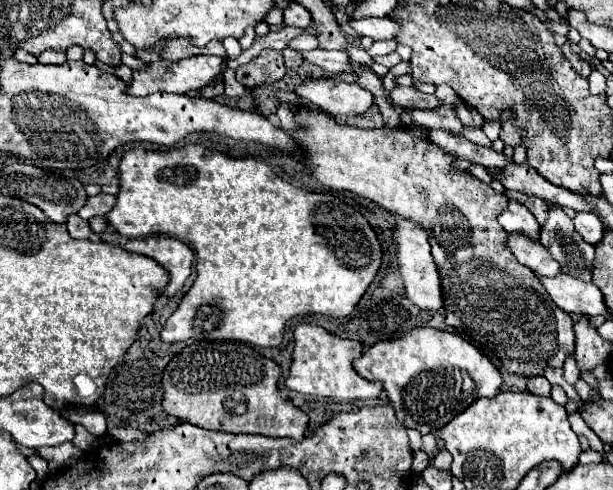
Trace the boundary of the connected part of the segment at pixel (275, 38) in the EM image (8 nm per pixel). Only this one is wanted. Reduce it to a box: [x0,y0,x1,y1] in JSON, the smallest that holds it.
[228,26,304,70]

